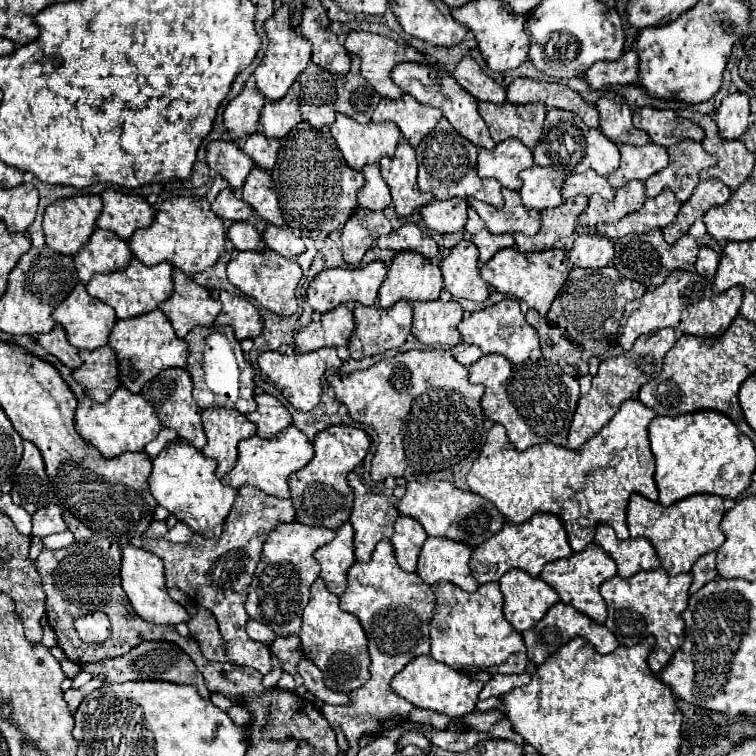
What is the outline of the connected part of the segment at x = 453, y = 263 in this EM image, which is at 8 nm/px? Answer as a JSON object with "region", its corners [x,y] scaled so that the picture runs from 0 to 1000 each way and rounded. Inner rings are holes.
{"region":[[[612,316],[581,351],[589,385],[594,385],[602,396],[642,398],[647,393],[647,377],[642,377],[642,372],[634,366],[631,340],[631,327],[620,316]]]}

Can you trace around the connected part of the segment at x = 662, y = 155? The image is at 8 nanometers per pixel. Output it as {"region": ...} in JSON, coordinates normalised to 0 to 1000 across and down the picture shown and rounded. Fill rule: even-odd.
{"region":[[[856,189],[851,194],[837,192],[821,192],[821,218],[816,226],[811,226],[803,239],[811,250],[819,250],[829,245],[837,237],[853,239],[864,229],[880,224],[885,216],[882,197]]]}

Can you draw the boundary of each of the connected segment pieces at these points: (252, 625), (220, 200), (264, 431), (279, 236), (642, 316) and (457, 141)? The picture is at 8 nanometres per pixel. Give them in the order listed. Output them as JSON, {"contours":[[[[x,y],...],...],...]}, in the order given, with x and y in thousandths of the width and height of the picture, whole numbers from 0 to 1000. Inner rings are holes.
{"contours":[[[[335,819],[327,824],[327,837],[329,837],[332,845],[348,848],[348,851],[353,851],[353,853],[364,848],[364,837],[361,837],[353,827],[348,827],[348,824],[343,824],[343,821],[335,821]]],[[[300,247],[300,250],[295,250],[290,258],[287,258],[287,263],[279,269],[279,279],[290,287],[290,290],[295,290],[295,292],[324,292],[324,290],[329,290],[332,284],[335,284],[335,276],[329,276],[327,271],[324,271],[324,266],[319,266],[319,263],[313,263],[311,261],[311,255]]],[[[345,520],[337,522],[337,530],[340,530],[340,541],[324,552],[340,562],[340,578],[358,581],[364,578],[364,573],[385,562],[382,544],[361,522]]],[[[353,298],[351,308],[348,308],[348,319],[353,324],[353,329],[366,332],[369,337],[388,343],[393,337],[398,337],[403,332],[403,321],[401,316],[390,313],[385,303],[377,300],[364,300],[364,298]]],[[[890,358],[874,380],[827,403],[827,414],[824,414],[827,427],[816,440],[816,454],[824,459],[824,464],[832,464],[845,443],[864,440],[880,433],[890,433],[901,443],[919,443],[919,446],[954,443],[967,430],[967,425],[975,419],[980,396],[983,396],[980,380],[967,380],[959,388],[946,390],[940,385],[940,372],[935,372],[925,361]]],[[[586,155],[578,168],[573,171],[573,176],[567,176],[552,200],[552,216],[554,216],[554,234],[552,234],[552,245],[557,253],[562,255],[573,255],[575,263],[581,266],[591,266],[599,261],[626,261],[634,263],[639,269],[647,269],[652,274],[663,274],[665,271],[665,258],[663,258],[663,245],[652,237],[642,239],[631,231],[631,194],[618,187],[612,179],[607,179],[597,163]]]]}

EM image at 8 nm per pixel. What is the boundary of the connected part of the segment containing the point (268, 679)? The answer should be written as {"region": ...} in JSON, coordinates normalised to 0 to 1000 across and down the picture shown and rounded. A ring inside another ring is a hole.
{"region":[[[361,869],[361,888],[356,890],[356,893],[351,893],[348,896],[348,909],[364,909],[366,906],[366,901],[369,901],[369,896],[372,896],[372,890],[374,890],[374,885],[372,885],[372,880],[369,880],[369,874],[366,874],[366,869]]]}

